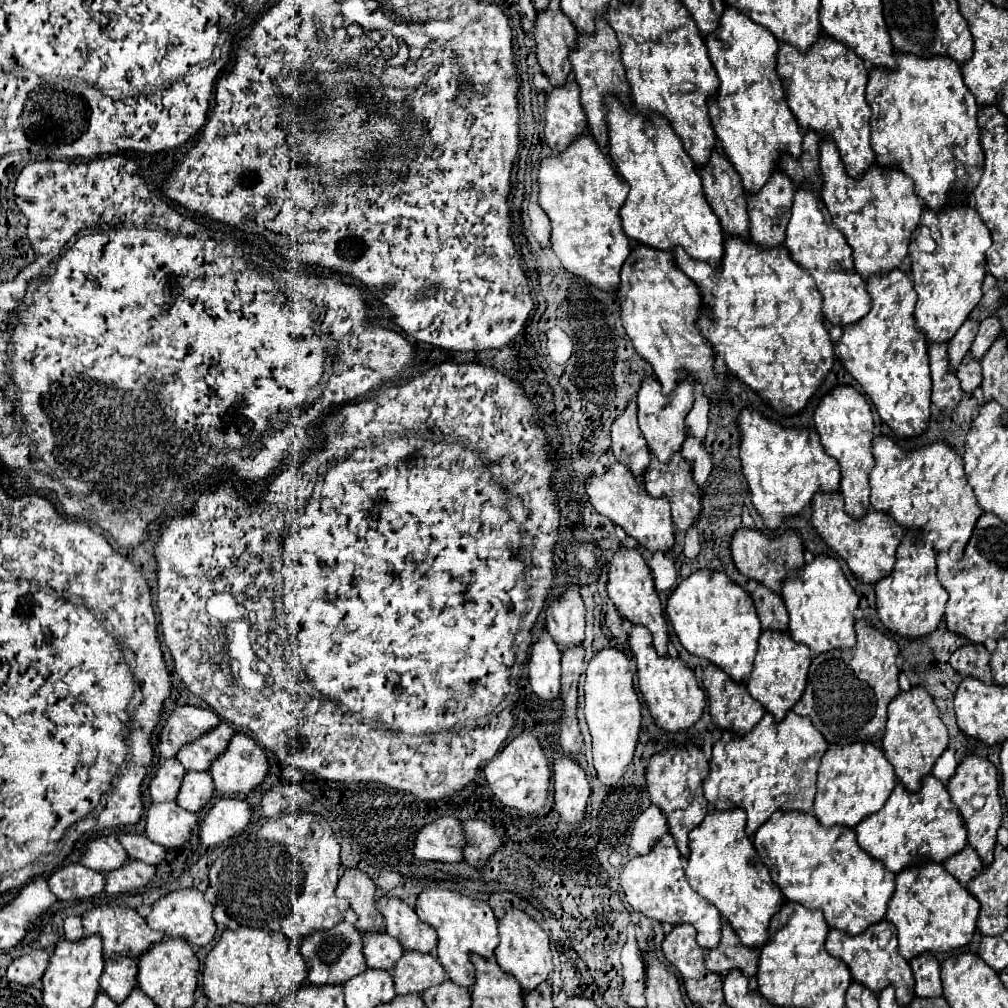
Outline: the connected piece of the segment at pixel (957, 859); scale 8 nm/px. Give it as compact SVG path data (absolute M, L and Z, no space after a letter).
M966 844L960 852L956 852L956 856L950 856L946 862L944 862L944 868L956 876L962 884L966 884L970 878L974 878L980 868L982 868L982 860L978 856L978 852Z

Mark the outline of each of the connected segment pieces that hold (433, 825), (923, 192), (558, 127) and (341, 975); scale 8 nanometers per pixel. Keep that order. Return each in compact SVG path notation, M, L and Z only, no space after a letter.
M442 816L418 830L414 840L414 856L420 860L460 862L464 858L462 846L464 832L460 830L460 822L452 816Z
M894 52L894 56L896 56L894 70L872 66L868 74L866 102L872 108L870 116L872 150L876 154L878 164L884 166L896 164L914 180L916 194L924 200L924 204L932 210L940 210L946 202L958 202L954 198L968 198L968 194L972 192L972 188L976 188L976 182L980 180L984 156L976 124L978 102L964 84L960 64L954 62L952 58L946 56L922 58L900 52Z
M566 82L564 86L552 88L552 92L546 94L544 116L546 116L544 136L548 146L556 152L568 146L568 142L574 136L584 134L586 114L580 106L578 84Z
M340 922L330 930L314 930L300 942L300 952L306 960L308 982L310 984L344 984L348 978L366 970L366 960L362 954L362 936L348 924Z

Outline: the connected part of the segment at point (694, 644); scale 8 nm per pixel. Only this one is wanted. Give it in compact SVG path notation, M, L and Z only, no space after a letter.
M696 570L682 580L668 596L666 614L678 634L682 646L696 656L708 658L732 680L746 680L758 648L762 626L756 618L756 608L750 594L732 582L720 570Z

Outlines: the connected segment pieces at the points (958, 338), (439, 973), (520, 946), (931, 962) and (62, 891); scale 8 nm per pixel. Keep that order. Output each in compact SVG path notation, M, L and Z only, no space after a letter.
M966 318L966 322L960 326L960 330L954 334L954 338L948 342L948 354L950 354L950 366L952 370L958 368L960 360L972 346L972 338L976 336L978 324L972 318Z
M406 950L402 958L394 964L392 978L396 984L396 994L412 994L412 992L422 994L428 986L444 982L446 972L432 954Z
M510 908L502 916L498 932L500 932L500 944L498 944L494 956L496 956L496 962L500 964L500 968L508 974L514 974L524 990L532 990L540 982L544 982L554 966L552 966L550 938L540 928L540 924L534 918L530 918L526 912L518 910L518 908Z
M920 954L912 958L910 968L916 980L916 996L920 998L934 998L942 996L942 982L940 982L940 966L934 954Z
M72 862L58 868L48 878L48 886L56 896L60 896L60 900L90 898L104 890L104 876L96 870L82 866L80 862Z

